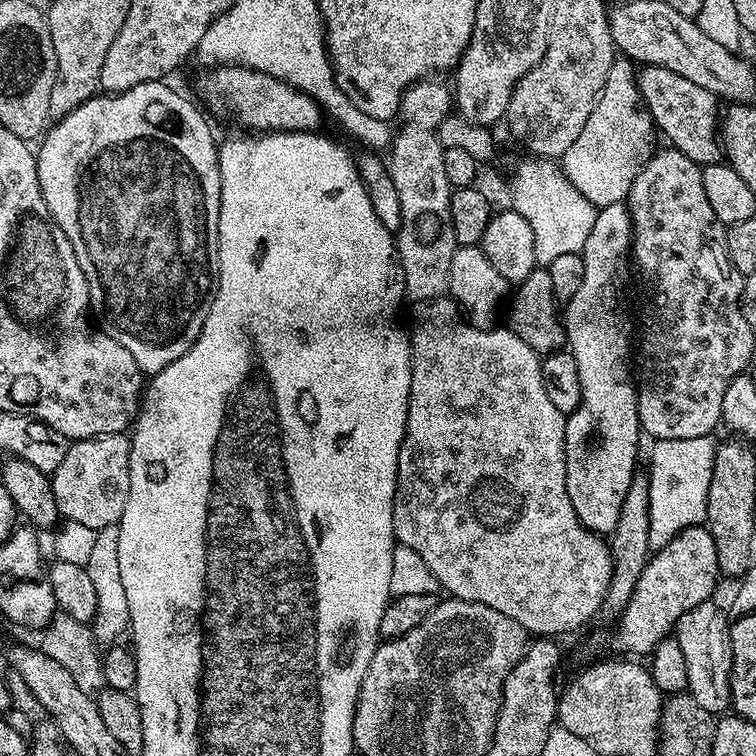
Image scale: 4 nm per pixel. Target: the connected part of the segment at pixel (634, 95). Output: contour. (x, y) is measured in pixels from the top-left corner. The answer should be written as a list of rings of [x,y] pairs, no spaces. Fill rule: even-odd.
[[[618,58],[610,66],[610,74],[606,74],[606,86],[602,86],[602,94],[594,110],[590,110],[582,134],[564,152],[562,167],[566,178],[597,210],[625,203],[634,178],[654,151],[652,132],[654,136],[652,115],[640,96],[637,69],[633,61]]]

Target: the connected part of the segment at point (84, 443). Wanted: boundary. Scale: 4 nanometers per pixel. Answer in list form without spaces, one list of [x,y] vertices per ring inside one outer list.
[[[123,432],[69,443],[62,466],[50,476],[61,517],[97,530],[111,524],[119,525],[130,494],[131,449],[132,441]]]

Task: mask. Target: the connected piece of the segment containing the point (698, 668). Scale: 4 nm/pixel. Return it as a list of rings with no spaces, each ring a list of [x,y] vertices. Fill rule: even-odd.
[[[709,602],[694,606],[694,610],[684,614],[674,629],[674,639],[678,646],[682,646],[682,654],[686,657],[686,692],[711,714],[727,713],[732,706],[732,647],[729,623],[729,613],[725,609],[723,612],[716,602]]]

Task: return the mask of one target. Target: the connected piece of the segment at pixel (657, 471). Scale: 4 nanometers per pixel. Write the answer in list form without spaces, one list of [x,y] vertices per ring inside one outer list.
[[[711,435],[702,438],[674,438],[658,440],[651,446],[652,465],[646,469],[650,490],[650,540],[649,549],[666,546],[682,530],[704,524],[706,494],[716,461],[717,441]]]

